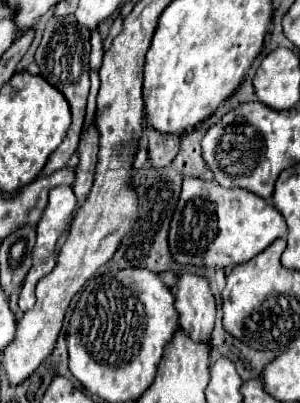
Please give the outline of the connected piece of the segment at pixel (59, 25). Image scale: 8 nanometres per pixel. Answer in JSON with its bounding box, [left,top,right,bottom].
[36,16,90,176]

